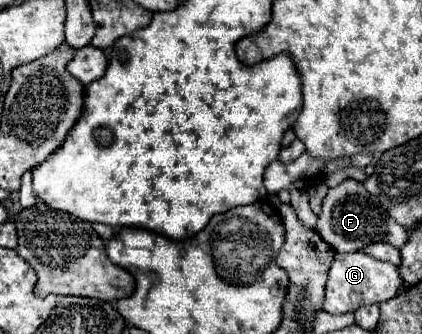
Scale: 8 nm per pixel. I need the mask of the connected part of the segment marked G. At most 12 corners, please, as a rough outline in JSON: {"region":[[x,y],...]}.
{"region":[[336,253],[322,309],[354,313],[396,297],[396,265]]}

